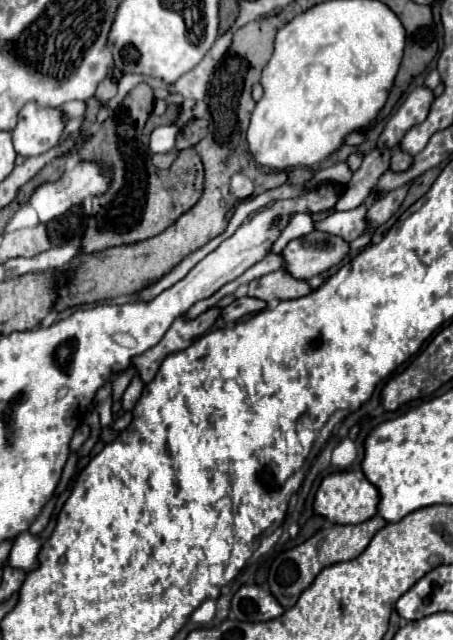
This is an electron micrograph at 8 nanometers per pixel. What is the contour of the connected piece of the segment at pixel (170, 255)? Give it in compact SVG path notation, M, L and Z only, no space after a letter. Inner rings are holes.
M275 16L245 24L243 28L235 32L233 46L229 48L221 64L215 68L209 92L205 96L205 102L209 102L213 124L209 128L209 134L195 146L205 166L205 190L199 202L191 210L187 210L187 214L179 216L167 230L163 230L161 234L153 238L135 242L131 246L113 246L95 254L77 256L67 268L71 276L71 286L65 286L59 290L59 300L55 302L57 312L71 306L111 300L123 294L125 296L137 294L145 290L145 286L155 284L159 278L163 278L185 256L205 246L211 238L219 236L227 228L227 222L231 220L231 214L237 206L237 198L229 192L229 178L235 172L245 172L245 176L249 176L255 182L255 186L261 186L263 192L269 188L277 188L285 182L303 184L313 178L313 168L293 168L293 170L263 174L257 168L245 140L249 116L255 108L255 102L251 98L251 88L253 84L259 82L261 70L267 66L269 54L273 54L275 32L277 32Z

